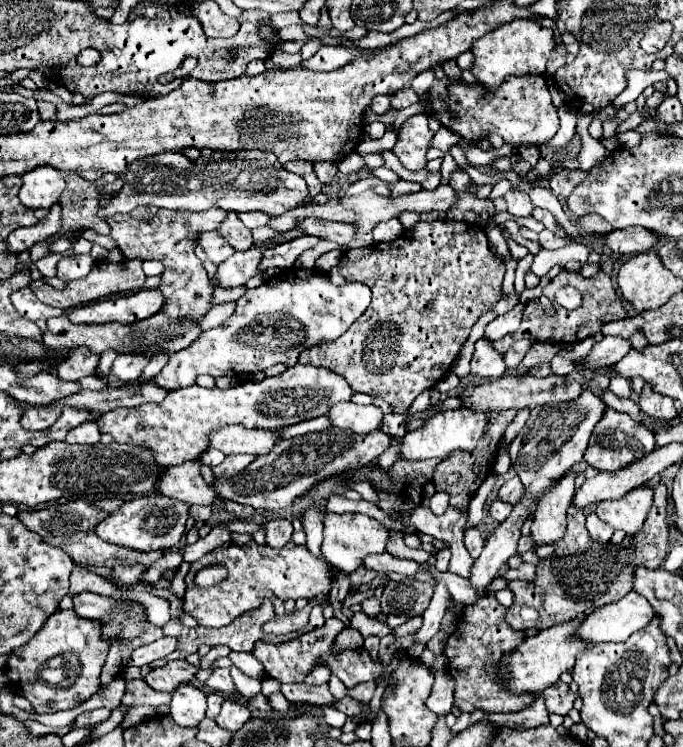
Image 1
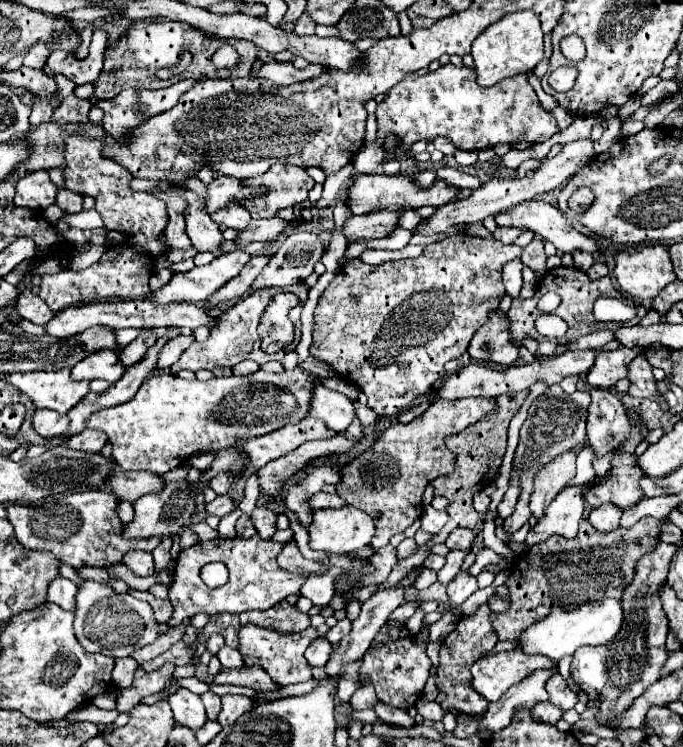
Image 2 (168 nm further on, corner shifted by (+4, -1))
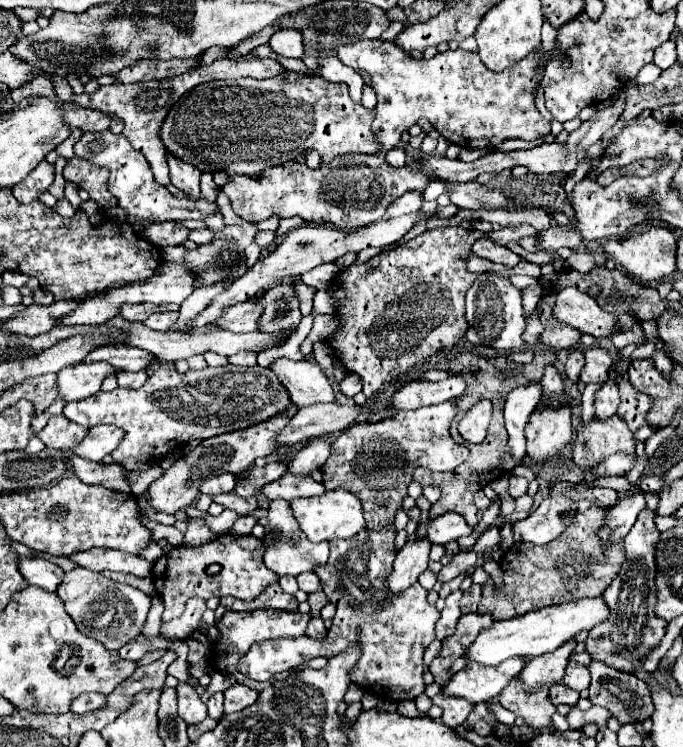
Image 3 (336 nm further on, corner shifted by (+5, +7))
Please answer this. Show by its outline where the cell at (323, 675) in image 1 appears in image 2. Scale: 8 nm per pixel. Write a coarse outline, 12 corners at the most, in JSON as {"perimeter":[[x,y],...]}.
{"perimeter":[[319,638],[309,644],[305,658],[311,668],[325,668],[331,642]]}

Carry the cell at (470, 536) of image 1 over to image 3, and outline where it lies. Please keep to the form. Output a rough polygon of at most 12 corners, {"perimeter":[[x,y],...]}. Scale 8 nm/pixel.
{"perimeter":[[460,514],[438,516],[428,526],[432,544],[472,534]]}

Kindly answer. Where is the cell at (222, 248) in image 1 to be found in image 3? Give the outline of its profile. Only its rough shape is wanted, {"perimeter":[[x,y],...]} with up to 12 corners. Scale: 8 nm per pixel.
{"perimeter":[[166,154],[170,182],[200,200],[200,170]]}

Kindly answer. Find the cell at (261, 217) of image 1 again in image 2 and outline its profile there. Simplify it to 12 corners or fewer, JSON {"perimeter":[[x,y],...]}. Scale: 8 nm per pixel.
{"perimeter":[[229,204],[211,216],[217,224],[243,230],[251,220],[239,204]]}

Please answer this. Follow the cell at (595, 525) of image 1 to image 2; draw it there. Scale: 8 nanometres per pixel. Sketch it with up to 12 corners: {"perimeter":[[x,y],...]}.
{"perimeter":[[607,502],[593,508],[589,522],[599,532],[619,528],[621,508]]}

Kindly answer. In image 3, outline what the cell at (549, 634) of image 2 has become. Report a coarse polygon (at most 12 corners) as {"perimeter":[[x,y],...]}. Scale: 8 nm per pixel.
{"perimeter":[[602,598],[502,620],[466,650],[496,666],[554,652],[608,620]]}

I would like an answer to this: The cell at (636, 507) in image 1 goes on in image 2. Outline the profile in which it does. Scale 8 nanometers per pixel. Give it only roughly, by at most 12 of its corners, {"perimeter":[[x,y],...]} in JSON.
{"perimeter":[[617,450],[585,500],[627,510],[643,490],[637,456]]}

